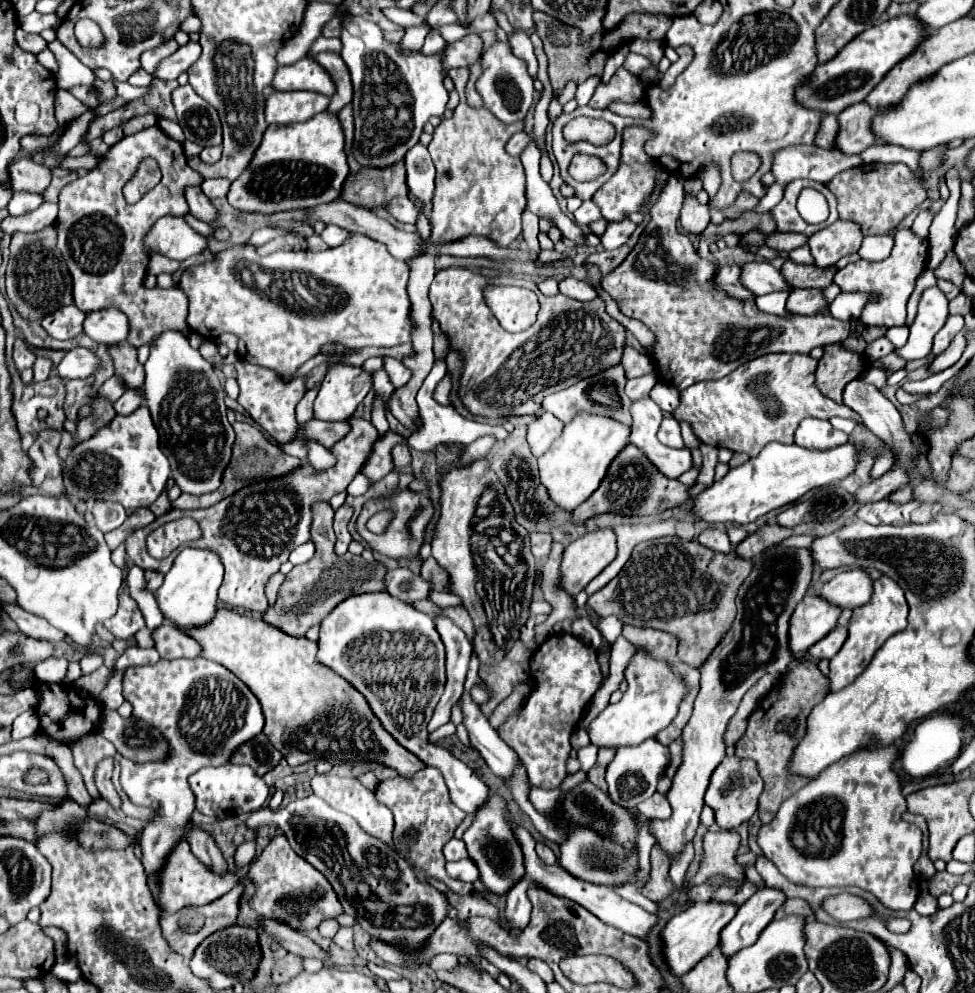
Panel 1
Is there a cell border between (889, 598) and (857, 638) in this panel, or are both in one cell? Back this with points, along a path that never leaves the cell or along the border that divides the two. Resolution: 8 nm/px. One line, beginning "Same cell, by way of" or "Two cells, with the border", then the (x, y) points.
Same cell, by way of (886, 609)

